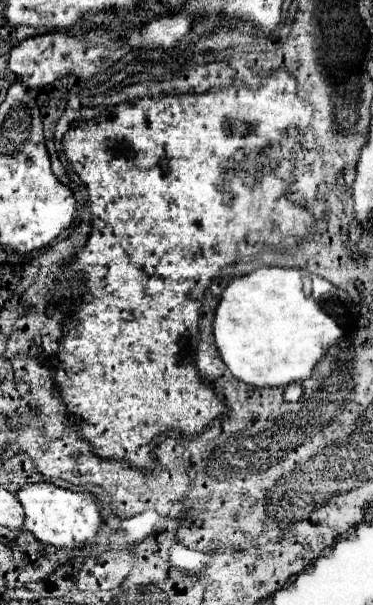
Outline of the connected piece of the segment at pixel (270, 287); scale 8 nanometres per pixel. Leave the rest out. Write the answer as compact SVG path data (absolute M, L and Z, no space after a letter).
M282 267L256 269L240 279L234 279L222 293L214 319L214 339L220 357L232 375L256 387L286 387L292 381L310 379L316 363L324 357L328 347L340 341L344 335L344 329L340 327L338 315L334 311L350 313L350 309L346 309L350 303L352 301L344 291L308 271Z

